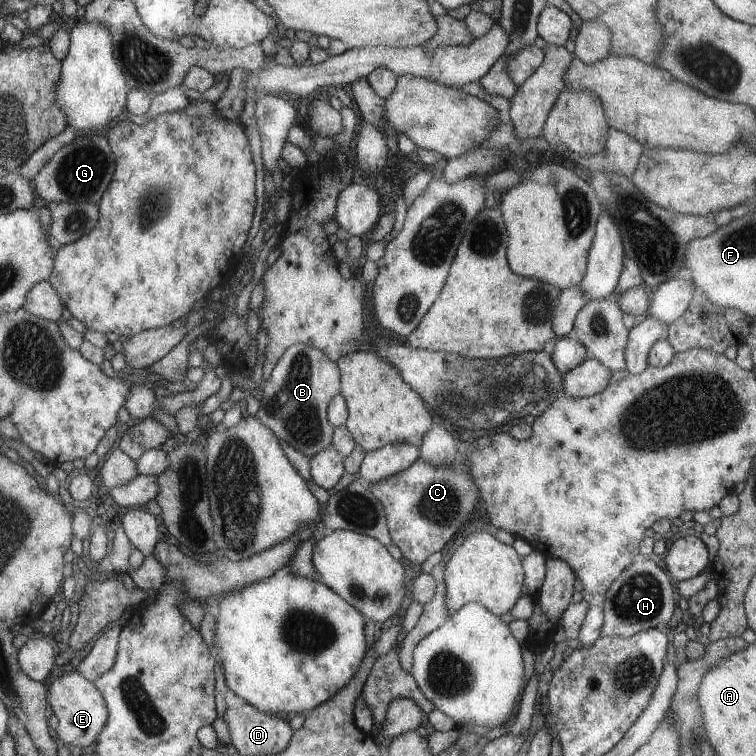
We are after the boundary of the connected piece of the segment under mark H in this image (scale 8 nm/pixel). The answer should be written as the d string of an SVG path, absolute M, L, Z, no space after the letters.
M653 557L634 560L607 588L604 594L603 605L603 624L601 625L601 635L621 636L627 638L639 631L649 628L664 626L676 614L677 606L673 603L673 588L665 570L661 569Z

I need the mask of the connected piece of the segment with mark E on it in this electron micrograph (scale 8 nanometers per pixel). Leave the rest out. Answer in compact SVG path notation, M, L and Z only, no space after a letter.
M77 672L63 674L59 678L53 678L47 686L47 704L49 711L57 718L57 728L52 732L63 744L73 746L89 746L102 734L103 726L107 722L106 702L102 693L95 685L85 680Z

